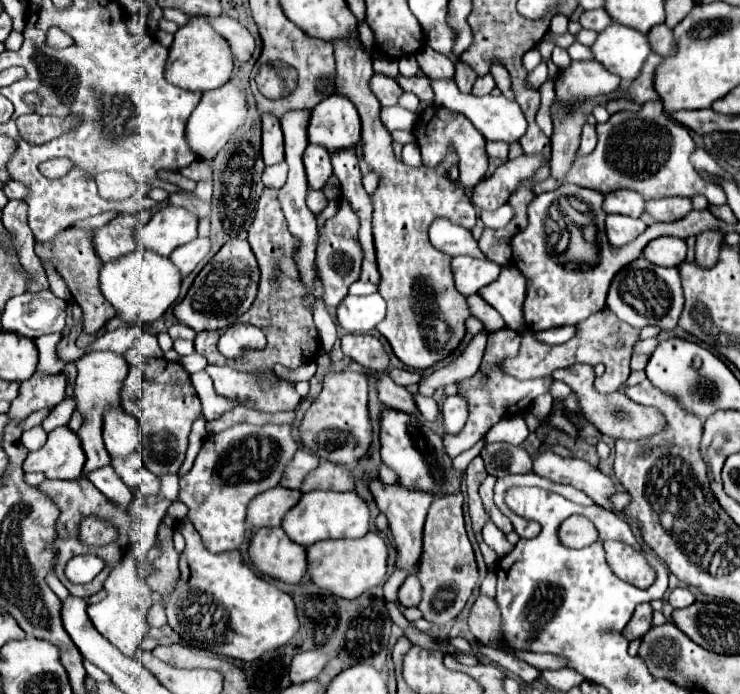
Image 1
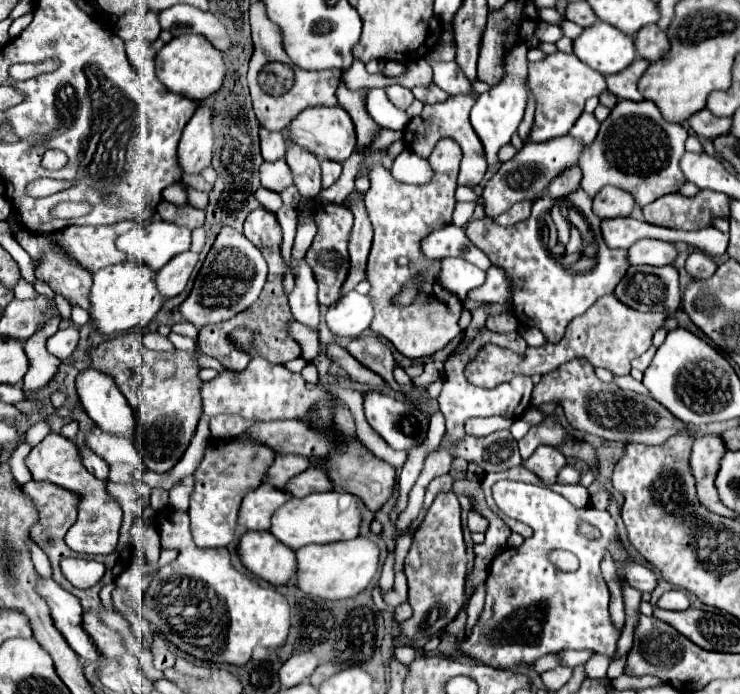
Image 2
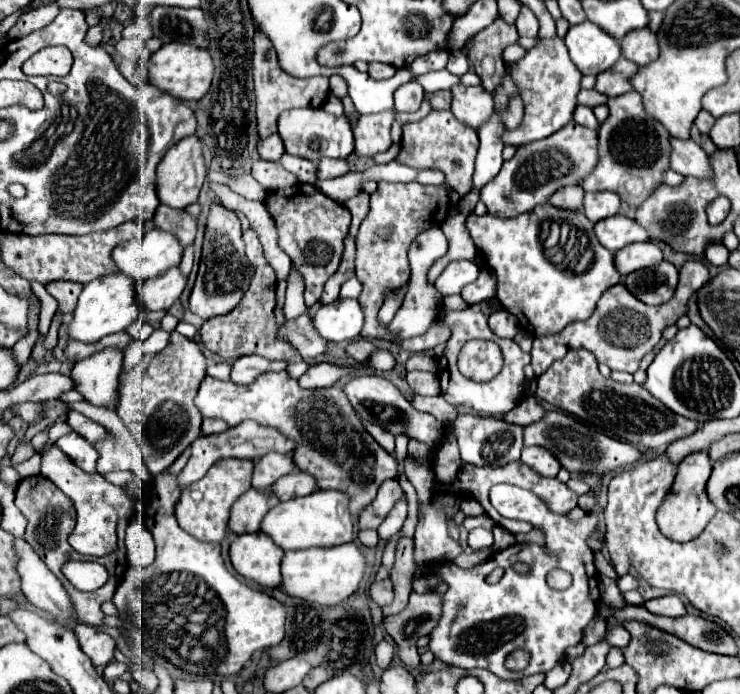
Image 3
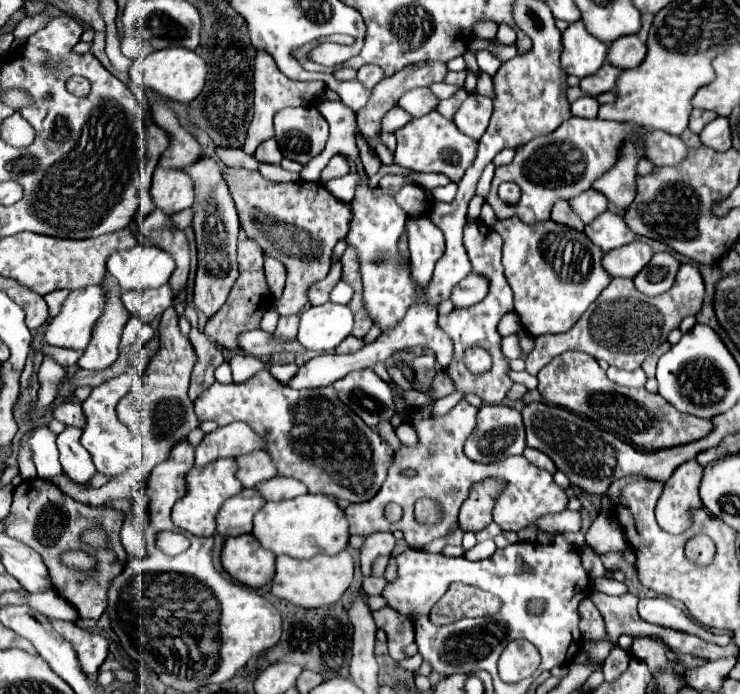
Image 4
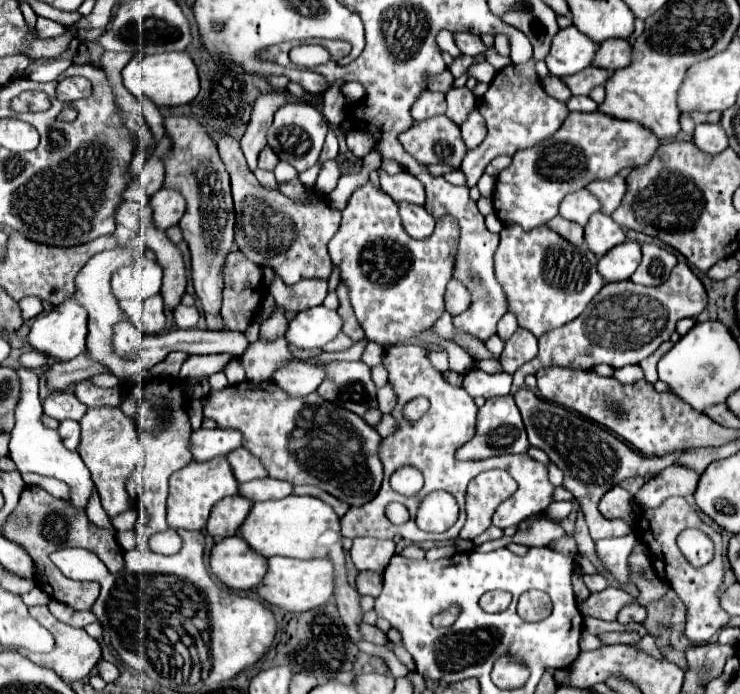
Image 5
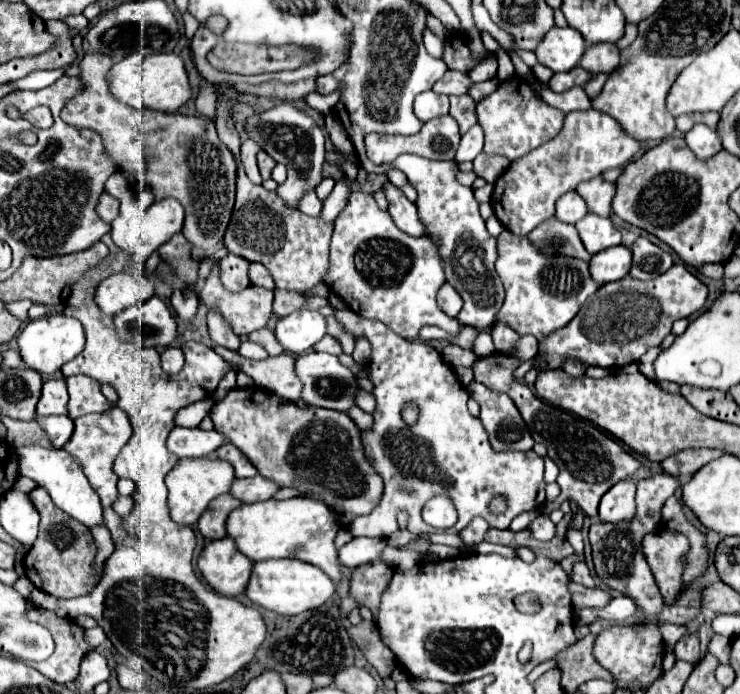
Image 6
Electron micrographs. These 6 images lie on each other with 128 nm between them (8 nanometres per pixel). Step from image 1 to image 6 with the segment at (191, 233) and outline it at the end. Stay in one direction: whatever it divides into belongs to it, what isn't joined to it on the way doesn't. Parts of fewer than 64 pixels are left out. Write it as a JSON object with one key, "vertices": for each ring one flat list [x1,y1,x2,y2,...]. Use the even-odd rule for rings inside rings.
{"vertices":[[124,270,100,282,94,302,104,314,116,316,124,308,144,302,150,296,154,296,154,282,150,282,148,278,136,280,128,270]]}

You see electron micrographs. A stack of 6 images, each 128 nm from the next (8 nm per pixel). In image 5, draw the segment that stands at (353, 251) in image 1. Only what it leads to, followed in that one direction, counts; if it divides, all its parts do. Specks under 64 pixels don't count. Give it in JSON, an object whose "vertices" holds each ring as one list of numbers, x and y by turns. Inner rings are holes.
{"vertices":[[224,134,218,140,220,158,232,180,232,196,236,206,234,242,248,260,258,266,270,266,284,284,296,284,306,278,328,280,332,262,328,256,328,242,340,226,340,212,330,208,322,196,314,196,310,204,298,204,278,190,266,190,248,170,240,142],[274,312,272,318,268,318,266,322,260,324,260,340,266,340,266,342,272,342,280,336,284,336,288,328,288,320,284,318,284,312]]}

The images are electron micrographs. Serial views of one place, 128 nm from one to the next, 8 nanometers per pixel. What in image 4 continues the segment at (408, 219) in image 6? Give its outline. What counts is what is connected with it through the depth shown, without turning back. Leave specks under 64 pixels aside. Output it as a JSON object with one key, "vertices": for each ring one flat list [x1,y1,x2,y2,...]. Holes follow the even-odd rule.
{"vertices":[[428,216,406,220,406,236,412,258,412,276,420,286,426,286,436,260,444,254,444,236]]}

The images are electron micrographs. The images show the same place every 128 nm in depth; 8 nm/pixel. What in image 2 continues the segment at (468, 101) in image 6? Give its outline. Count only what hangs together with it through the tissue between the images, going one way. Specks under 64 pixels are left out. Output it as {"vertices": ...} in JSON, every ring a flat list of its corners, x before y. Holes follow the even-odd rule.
{"vertices":[[436,84,426,86,426,88,412,88,416,100,424,102,424,104,436,104,436,102,444,102,448,98,448,94,444,90,440,90]]}

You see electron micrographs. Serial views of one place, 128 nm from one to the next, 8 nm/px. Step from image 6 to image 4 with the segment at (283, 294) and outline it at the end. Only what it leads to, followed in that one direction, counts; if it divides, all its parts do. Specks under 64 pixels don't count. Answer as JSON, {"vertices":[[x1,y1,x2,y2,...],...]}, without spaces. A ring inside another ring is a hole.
{"vertices":[[264,256,264,270,266,270,266,280,268,280,272,297,279,299,285,286,286,272,284,264,276,258],[334,262,330,274,328,274,324,280,312,284,312,288,308,290,308,302,310,302,312,306,328,302,328,294,330,294,330,290,336,286,336,282,340,280,340,272,342,272,340,262]]}

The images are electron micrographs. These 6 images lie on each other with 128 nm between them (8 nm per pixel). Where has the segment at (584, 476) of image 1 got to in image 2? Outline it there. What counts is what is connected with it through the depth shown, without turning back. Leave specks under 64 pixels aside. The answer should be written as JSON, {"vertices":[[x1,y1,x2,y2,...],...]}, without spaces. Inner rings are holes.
{"vertices":[[566,464,558,472,558,482,560,484,578,484,578,480,580,480,580,472,574,466,570,466,570,464]]}

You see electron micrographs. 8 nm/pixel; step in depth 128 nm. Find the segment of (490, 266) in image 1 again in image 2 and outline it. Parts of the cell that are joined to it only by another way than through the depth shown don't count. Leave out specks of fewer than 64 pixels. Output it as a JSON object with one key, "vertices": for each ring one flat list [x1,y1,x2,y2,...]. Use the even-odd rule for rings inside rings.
{"vertices":[[444,258,438,280,458,300,464,300,472,288,484,284,486,272,480,270,478,266,466,262,464,258]]}

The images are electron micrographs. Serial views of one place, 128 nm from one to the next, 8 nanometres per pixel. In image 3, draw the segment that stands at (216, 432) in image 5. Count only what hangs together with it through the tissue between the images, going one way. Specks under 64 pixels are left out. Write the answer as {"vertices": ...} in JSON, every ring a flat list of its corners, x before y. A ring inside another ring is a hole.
{"vertices":[[244,420,238,426,228,428,228,430,220,432,220,434,210,434,210,436,202,436,202,438,194,440,190,448,192,448,192,456,190,456,188,464,184,466,184,470,178,476,180,488,186,488,188,484,200,480,208,472,208,468,214,462,222,460,222,458,248,458,248,460,256,460,256,458,260,458,260,456,264,456,268,452,280,452,280,454,288,454,290,456,294,452,296,444,290,438,282,436,274,428,264,428,264,426,256,424,254,420]]}

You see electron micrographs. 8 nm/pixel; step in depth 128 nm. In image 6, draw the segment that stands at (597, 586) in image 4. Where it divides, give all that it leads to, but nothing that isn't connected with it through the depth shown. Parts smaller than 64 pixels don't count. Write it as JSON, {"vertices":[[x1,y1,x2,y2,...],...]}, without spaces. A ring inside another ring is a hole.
{"vertices":[[574,562,570,580,578,582,578,584,584,584,584,586,588,586,588,588,594,588,594,586,596,586,596,582,592,580,590,570,588,570,588,566,584,566,584,562]]}

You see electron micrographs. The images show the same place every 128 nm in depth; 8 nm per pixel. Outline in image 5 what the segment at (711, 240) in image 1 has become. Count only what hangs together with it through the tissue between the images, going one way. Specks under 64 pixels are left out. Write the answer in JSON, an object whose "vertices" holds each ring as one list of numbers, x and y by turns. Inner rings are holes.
{"vertices":[[678,262,670,278,656,288,634,284,632,280,604,284,598,296,590,300,588,308,576,320,538,338,538,354,513,374,513,386,523,387,524,376,536,374,540,368,548,366,584,370,594,368,596,364,608,364,612,368,640,364,662,342,670,340,678,320,696,318,706,304,706,290,686,262]]}

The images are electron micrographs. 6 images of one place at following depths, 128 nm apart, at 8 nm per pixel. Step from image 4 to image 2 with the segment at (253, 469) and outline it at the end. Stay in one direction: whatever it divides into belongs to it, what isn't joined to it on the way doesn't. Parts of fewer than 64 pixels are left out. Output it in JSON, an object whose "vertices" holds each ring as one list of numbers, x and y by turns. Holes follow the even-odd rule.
{"vertices":[[296,454,276,456,276,460,268,466,268,472,264,474,264,482,282,490,284,484,292,476,304,472,308,466,310,466,310,460,308,458,302,458,302,456,296,456]]}

